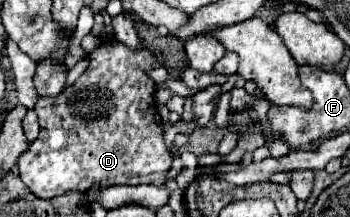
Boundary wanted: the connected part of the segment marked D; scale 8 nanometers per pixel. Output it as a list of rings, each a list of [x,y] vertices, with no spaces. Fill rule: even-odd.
[[[116,38],[102,40],[100,46],[94,48],[86,58],[90,64],[74,84],[66,84],[58,96],[38,98],[34,112],[38,114],[40,134],[34,142],[30,142],[28,150],[20,154],[18,172],[22,182],[40,198],[54,198],[66,190],[86,192],[92,186],[108,184],[162,186],[168,176],[172,156],[162,138],[162,124],[156,122],[156,84],[148,76],[148,70],[162,66],[162,62],[146,46],[128,48]]]

